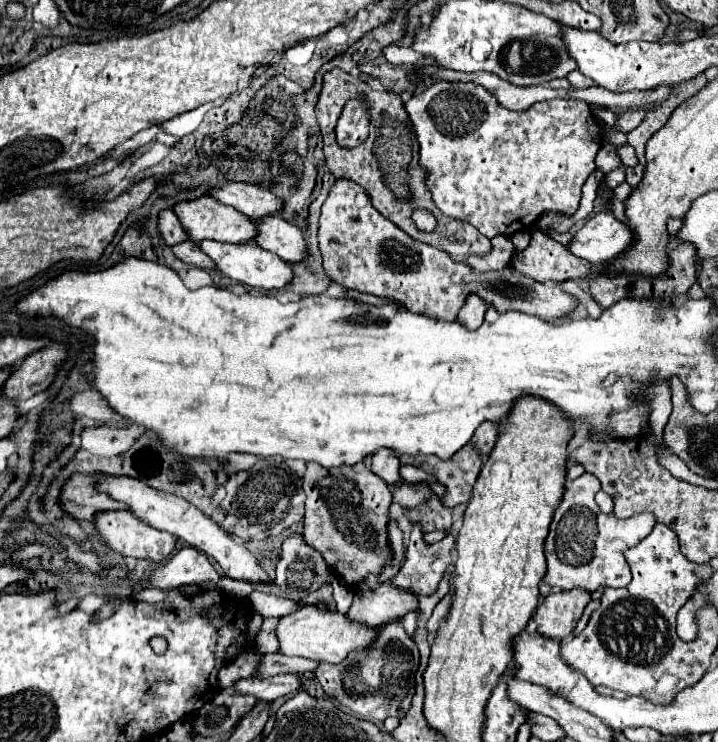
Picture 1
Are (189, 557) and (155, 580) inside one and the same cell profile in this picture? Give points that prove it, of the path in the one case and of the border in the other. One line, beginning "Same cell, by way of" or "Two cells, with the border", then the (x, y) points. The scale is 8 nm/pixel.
Same cell, by way of (174, 572)

